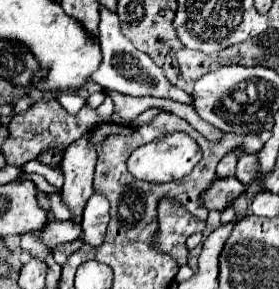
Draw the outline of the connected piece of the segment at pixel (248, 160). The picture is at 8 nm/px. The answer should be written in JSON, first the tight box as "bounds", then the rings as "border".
{"bounds":[237,155,255,183],"border":[[[241,155],[237,163],[237,179],[249,183],[255,177],[255,155]]]}

